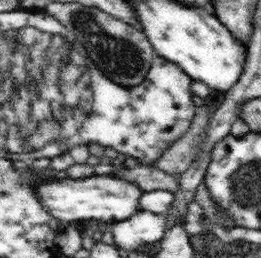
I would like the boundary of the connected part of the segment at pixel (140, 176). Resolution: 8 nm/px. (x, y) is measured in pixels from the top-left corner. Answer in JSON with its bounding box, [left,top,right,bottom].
[106,166,180,191]

